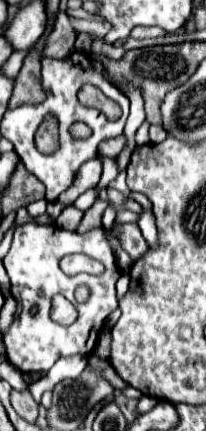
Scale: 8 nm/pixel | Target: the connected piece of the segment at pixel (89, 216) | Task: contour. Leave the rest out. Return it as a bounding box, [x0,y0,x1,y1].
[76,198,108,234]

